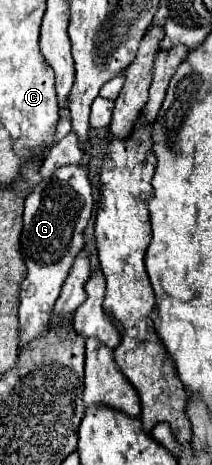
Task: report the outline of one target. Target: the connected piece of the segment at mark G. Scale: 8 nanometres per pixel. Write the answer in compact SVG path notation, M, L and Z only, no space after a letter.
M71 164L55 170L25 198L21 254L27 276L19 290L19 348L27 346L49 330L53 306L59 298L61 286L69 276L73 258L85 244L83 230L91 218L91 212L93 198L87 164Z

